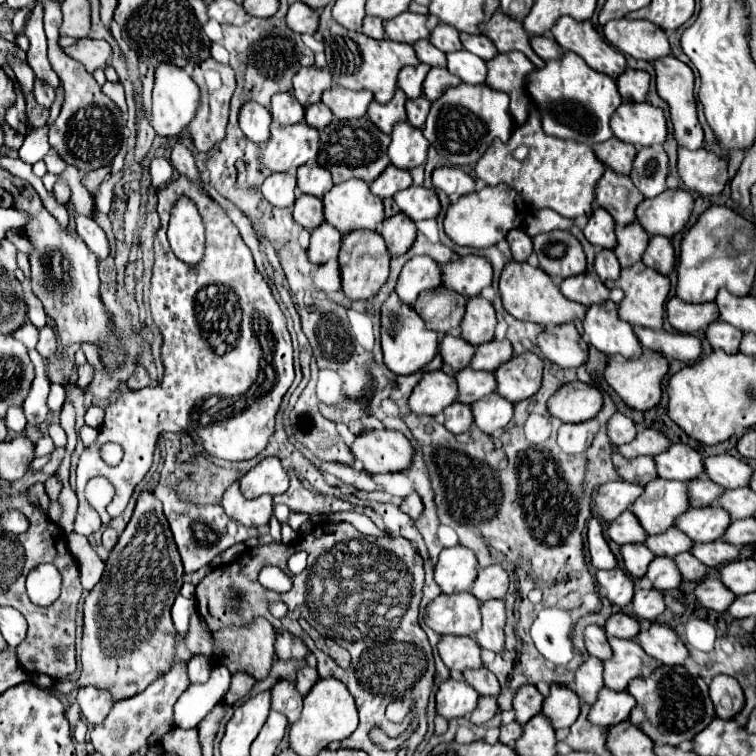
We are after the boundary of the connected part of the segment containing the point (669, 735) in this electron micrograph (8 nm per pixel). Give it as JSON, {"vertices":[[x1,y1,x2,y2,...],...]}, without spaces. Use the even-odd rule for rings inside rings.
{"vertices":[[686,667,656,669,652,677,636,679,628,687,628,693,638,701,630,713,630,723,640,727,656,745,680,745,682,741,694,739,714,719,714,705,710,701,708,685,702,677,692,677]]}

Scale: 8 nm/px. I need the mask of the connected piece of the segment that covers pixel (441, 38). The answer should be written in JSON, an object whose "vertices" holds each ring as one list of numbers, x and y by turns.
{"vertices":[[440,23,432,35,430,35,430,41,444,53,452,53,452,51,458,51,462,49,462,43,460,43,460,31,452,25,446,25,446,23]]}

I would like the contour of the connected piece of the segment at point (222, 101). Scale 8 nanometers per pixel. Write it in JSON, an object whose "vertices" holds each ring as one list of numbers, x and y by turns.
{"vertices":[[208,57,206,61,202,61,194,67,192,79,200,87,200,105,198,105,194,119,188,125,188,131,190,131,194,147,198,151,206,153,206,151,214,149,224,139,226,125,228,125,228,107,230,107,230,97,236,89,236,79,234,79,234,71,232,71,230,65,218,63,212,57]]}

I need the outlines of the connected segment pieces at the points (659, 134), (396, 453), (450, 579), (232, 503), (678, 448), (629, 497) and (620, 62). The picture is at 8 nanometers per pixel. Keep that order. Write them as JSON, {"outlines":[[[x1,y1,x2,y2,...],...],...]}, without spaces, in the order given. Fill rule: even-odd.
{"outlines":[[[622,103,620,109,616,109,616,113,612,115,610,127,614,131,614,135,620,141,632,143,634,147,650,147,650,145,658,145,666,141,668,135,668,127,666,127,666,117,664,111,660,107,654,107,650,103]],[[390,429,366,431,356,437,350,449,370,475,406,471,414,461,412,443,400,431]],[[456,545,442,549,434,567,434,579,444,593,470,591,478,573,478,561,472,549]],[[238,483,228,487,228,491,222,497,222,507,228,517,236,519,238,523,246,527,262,527,268,525,272,517,272,497,262,495,256,499,244,499]],[[672,445,668,451,654,457,658,475,662,479,676,479,676,481,692,481,700,473,704,473,704,459,702,455,688,447,688,445]],[[628,481,604,483,594,493,594,511,604,521,614,521,622,511,626,511,640,495,644,487]],[[562,17,552,29,552,35,562,49,578,53,596,71,616,79,626,69,624,55,608,45,608,41,594,29,590,21,580,23,572,17]]]}

